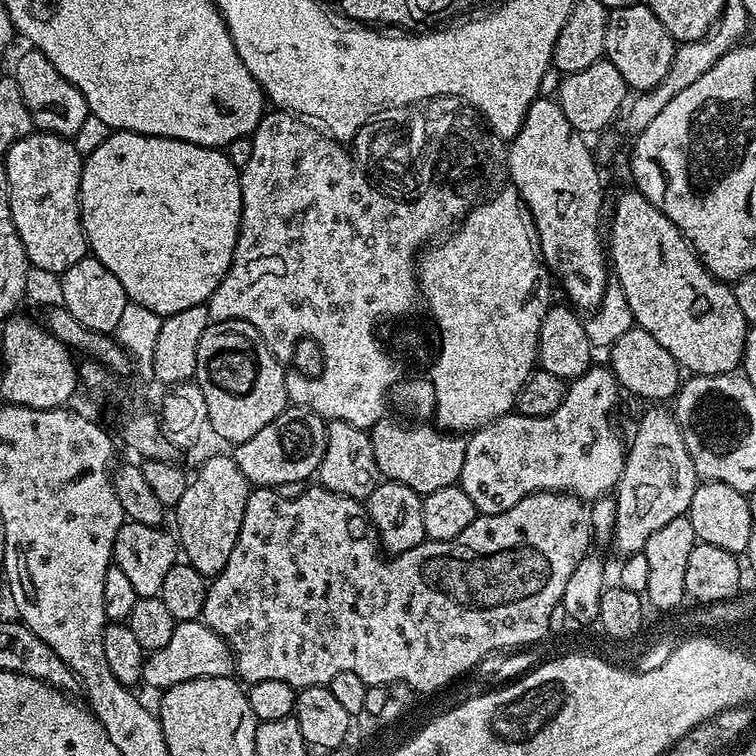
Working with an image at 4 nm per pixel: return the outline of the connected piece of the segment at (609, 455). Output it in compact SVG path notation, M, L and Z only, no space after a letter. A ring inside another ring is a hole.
M593 366L578 379L571 381L565 387L562 402L554 414L509 414L484 428L477 428L467 437L466 462L462 462L462 474L458 483L462 490L466 490L470 502L474 502L479 515L502 514L535 492L562 492L591 502L599 496L609 495L615 489L624 469L626 455L625 441L620 441L620 436L612 425L612 411L616 408L616 399L622 396L622 389L616 383L616 375L612 373L611 367L603 367Z

